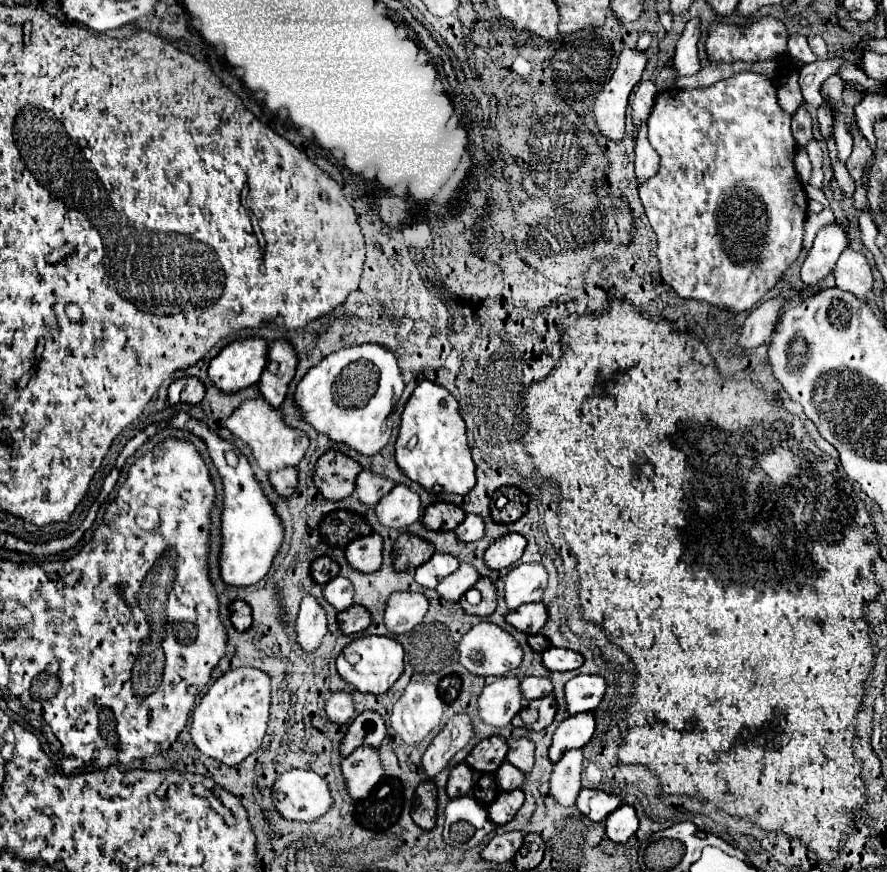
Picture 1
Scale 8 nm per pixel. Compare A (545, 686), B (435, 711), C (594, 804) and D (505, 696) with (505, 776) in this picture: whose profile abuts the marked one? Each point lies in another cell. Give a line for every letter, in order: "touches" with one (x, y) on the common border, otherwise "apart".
A: apart
B: apart
C: apart
D: apart

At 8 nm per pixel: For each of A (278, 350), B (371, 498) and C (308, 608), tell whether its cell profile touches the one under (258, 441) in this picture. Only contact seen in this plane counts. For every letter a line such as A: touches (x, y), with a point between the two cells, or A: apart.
A: touches (268, 401)
B: apart
C: apart

